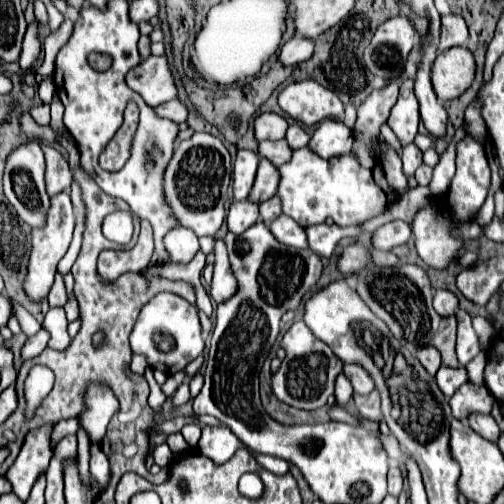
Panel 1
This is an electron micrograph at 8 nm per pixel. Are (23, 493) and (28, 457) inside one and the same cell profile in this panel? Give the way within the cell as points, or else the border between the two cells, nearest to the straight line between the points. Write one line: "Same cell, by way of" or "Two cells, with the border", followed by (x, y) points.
Same cell, by way of (31, 473)

